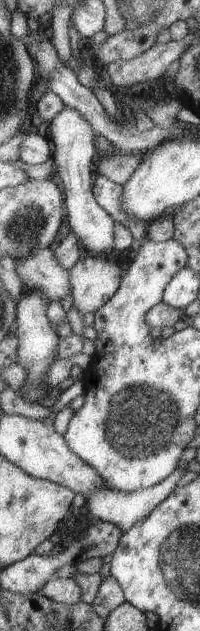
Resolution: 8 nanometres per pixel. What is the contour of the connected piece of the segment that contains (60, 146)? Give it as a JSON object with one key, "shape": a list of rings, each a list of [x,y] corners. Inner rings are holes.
{"shape":[[[65,107],[50,122],[49,130],[55,151],[53,163],[65,189],[65,208],[68,224],[80,239],[85,250],[93,256],[112,254],[117,242],[116,220],[97,202],[93,189],[96,180],[96,165],[101,153],[97,150],[95,137],[98,135],[88,120],[78,110]]]}

